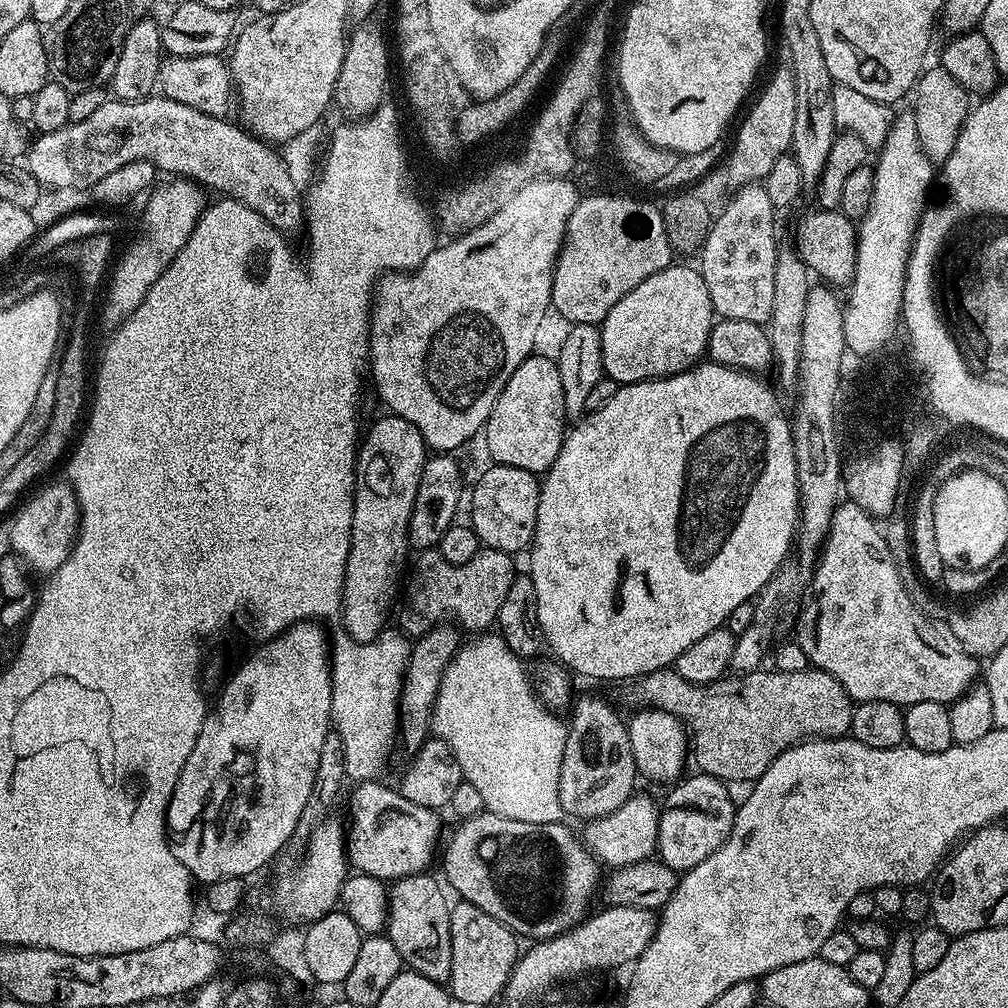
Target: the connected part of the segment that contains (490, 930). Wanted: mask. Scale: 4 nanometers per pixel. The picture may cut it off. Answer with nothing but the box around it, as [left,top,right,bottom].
[450,902,518,1004]

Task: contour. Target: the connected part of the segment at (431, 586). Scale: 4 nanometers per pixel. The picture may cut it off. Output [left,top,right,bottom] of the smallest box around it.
[400,547,518,633]

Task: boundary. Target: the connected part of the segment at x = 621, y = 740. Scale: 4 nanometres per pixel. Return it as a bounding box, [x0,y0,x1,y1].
[558,700,638,822]

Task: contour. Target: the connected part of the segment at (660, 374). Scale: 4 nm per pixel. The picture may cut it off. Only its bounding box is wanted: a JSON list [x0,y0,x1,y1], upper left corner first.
[599,262,713,385]

